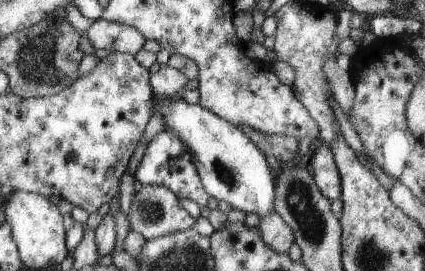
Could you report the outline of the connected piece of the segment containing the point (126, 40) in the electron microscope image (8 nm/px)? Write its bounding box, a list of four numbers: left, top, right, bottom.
[84,18,146,56]

